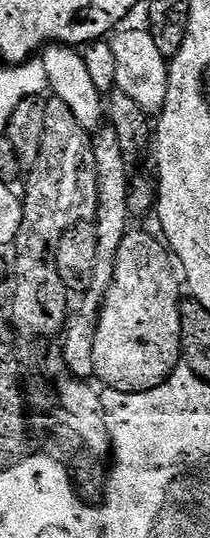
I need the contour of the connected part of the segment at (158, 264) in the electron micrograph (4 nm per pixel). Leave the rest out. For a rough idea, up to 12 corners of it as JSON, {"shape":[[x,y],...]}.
{"shape":[[128,231],[93,339],[95,377],[155,389],[181,361],[166,244]]}

